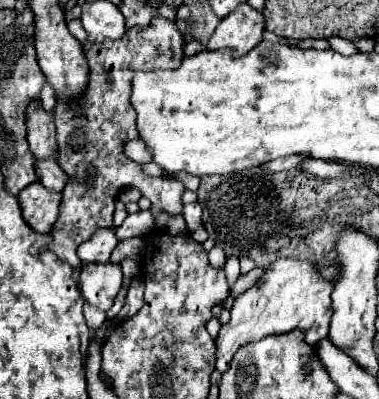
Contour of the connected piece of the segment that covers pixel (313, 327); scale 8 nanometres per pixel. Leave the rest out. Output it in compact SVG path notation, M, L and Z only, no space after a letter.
M296 258L276 260L272 266L266 268L262 284L252 286L234 300L230 322L220 328L216 338L216 370L226 372L240 348L264 336L300 330L304 332L304 340L308 344L316 344L316 340L326 338L332 318L332 288L332 282L322 280L310 262Z

